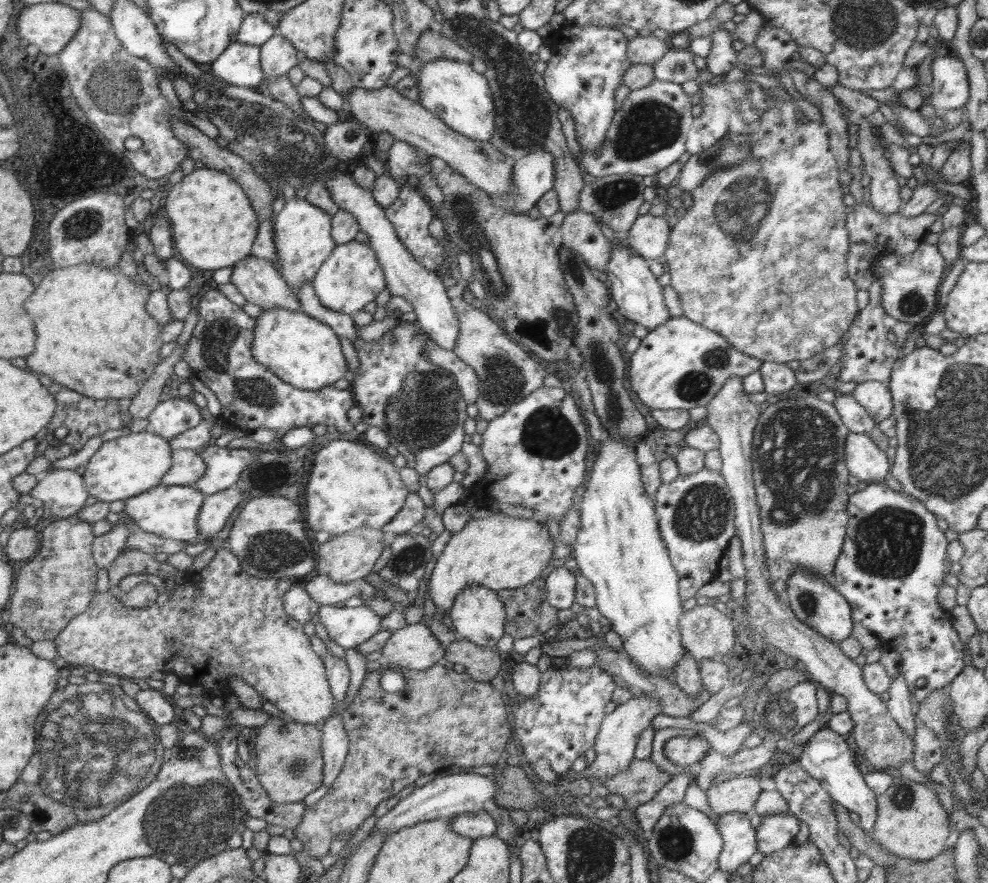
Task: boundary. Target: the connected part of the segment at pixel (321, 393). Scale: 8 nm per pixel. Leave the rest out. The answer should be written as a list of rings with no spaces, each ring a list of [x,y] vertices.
[[[217,289],[203,294],[194,305],[198,310],[198,322],[181,359],[188,363],[192,374],[202,380],[216,394],[221,404],[221,415],[218,418],[226,425],[236,428],[244,435],[251,434],[258,428],[270,428],[276,432],[278,437],[276,440],[281,440],[289,430],[302,426],[311,427],[322,424],[326,427],[335,426],[344,436],[353,436],[358,431],[358,428],[350,423],[346,413],[352,406],[355,406],[354,395],[348,388],[338,390],[334,386],[325,386],[320,390],[300,390],[298,387],[284,382],[254,360],[252,339],[256,321],[240,305],[230,302],[230,299]]]

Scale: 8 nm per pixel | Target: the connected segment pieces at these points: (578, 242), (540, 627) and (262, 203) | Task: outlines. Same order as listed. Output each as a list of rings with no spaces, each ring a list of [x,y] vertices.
[[[576,210],[566,215],[558,232],[558,242],[578,253],[590,269],[605,271],[611,244],[591,213]]]
[[[536,577],[529,585],[515,589],[497,590],[505,606],[505,633],[514,641],[546,635],[554,626],[560,626],[558,609],[547,600],[545,579]]]
[[[174,119],[171,122],[171,128],[172,131],[174,131],[174,135],[178,136],[178,139],[182,140],[182,143],[186,145],[186,149],[188,149],[188,153],[190,153],[190,156],[194,161],[202,162],[206,169],[215,169],[232,177],[232,179],[242,187],[244,194],[250,198],[250,202],[252,202],[253,209],[256,210],[259,221],[259,227],[251,248],[251,254],[255,257],[262,257],[275,263],[277,261],[277,250],[273,243],[275,235],[273,223],[274,220],[276,220],[276,217],[274,218],[272,205],[277,196],[274,195],[271,186],[263,180],[259,174],[254,172],[251,164],[246,162],[244,158],[237,156],[228,149],[220,148],[219,144],[217,144],[214,139],[209,138],[206,134],[200,132],[194,125],[187,123],[186,121],[181,121],[180,119]]]

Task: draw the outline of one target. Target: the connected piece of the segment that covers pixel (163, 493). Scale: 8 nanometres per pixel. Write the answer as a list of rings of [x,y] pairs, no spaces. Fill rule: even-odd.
[[[158,485],[145,493],[125,499],[123,512],[144,532],[157,534],[172,540],[194,540],[199,534],[197,516],[199,515],[205,494],[191,485]]]

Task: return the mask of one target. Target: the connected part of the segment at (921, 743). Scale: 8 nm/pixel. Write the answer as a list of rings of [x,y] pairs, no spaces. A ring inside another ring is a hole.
[[[919,718],[915,719],[917,724],[916,734],[913,736],[915,744],[913,759],[914,768],[926,776],[930,776],[932,769],[941,763],[945,757],[941,742],[934,736],[929,728]]]

